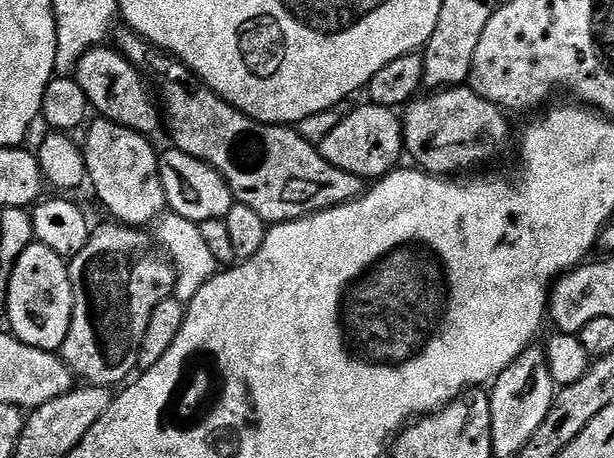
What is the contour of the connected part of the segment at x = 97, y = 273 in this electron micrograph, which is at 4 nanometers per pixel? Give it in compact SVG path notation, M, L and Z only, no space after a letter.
M120 222L108 223L98 232L96 229L90 235L87 246L83 246L83 250L68 261L69 281L73 287L73 313L71 330L59 349L59 355L73 371L74 377L89 386L121 386L138 371L139 350L143 346L143 334L147 334L151 314L159 302L174 295L177 287L177 274L172 263L162 255L152 239L149 241L141 233L144 231Z

